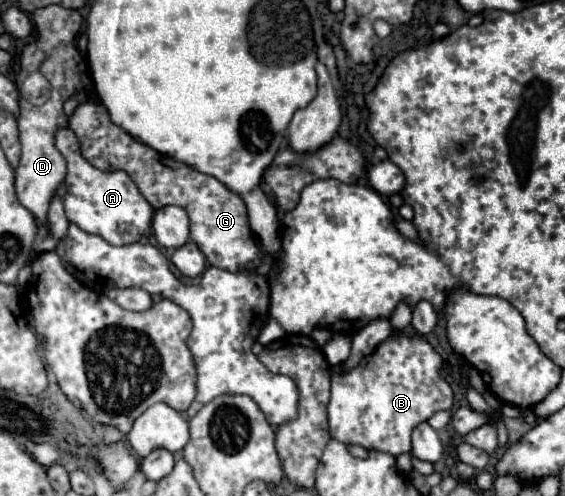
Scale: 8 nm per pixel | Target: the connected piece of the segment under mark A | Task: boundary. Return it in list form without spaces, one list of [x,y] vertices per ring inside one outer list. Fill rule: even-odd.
[[[59,129],[55,137],[57,137],[55,145],[63,153],[69,165],[65,177],[65,197],[63,197],[67,219],[75,223],[79,229],[103,237],[111,245],[137,243],[151,225],[153,207],[139,193],[133,179],[125,171],[101,171],[93,167],[89,161],[85,161],[81,157],[79,141],[71,129]]]

